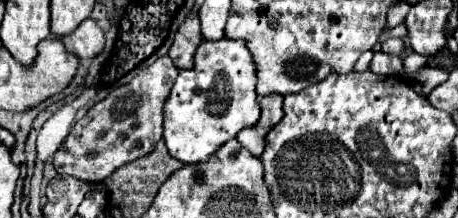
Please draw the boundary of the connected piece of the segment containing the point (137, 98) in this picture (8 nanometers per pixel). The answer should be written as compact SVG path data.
M169 56L145 66L129 84L115 88L105 100L97 102L69 132L67 140L53 156L55 170L85 182L103 182L119 166L133 162L153 150L163 136L163 104L175 84L179 68Z

